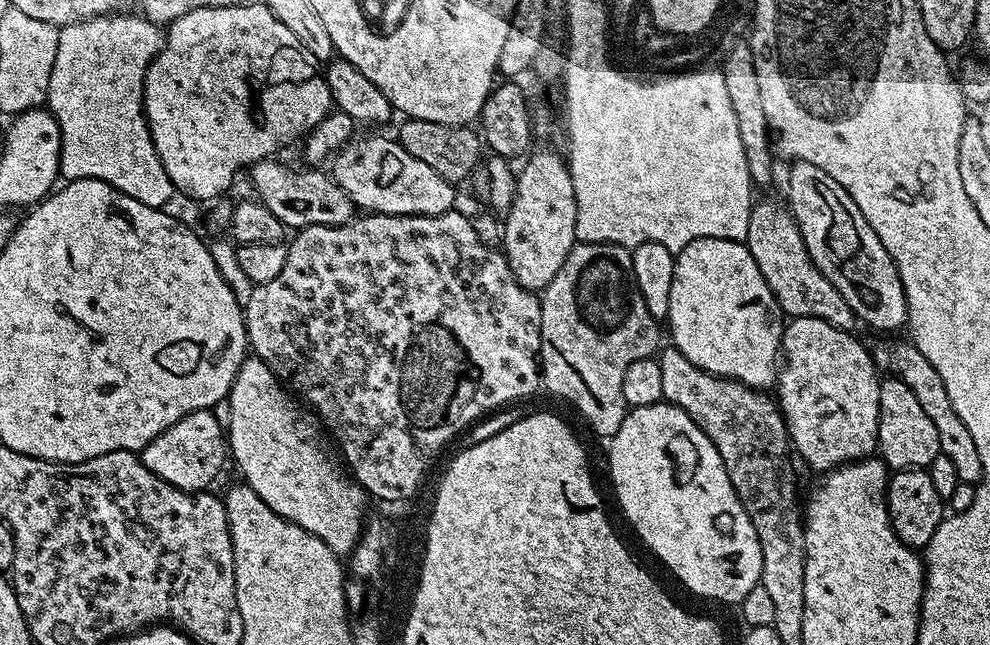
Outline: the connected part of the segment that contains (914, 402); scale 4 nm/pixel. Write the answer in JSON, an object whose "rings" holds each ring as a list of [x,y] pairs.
{"rings":[[[895,378],[881,379],[878,406],[880,407],[876,435],[878,456],[889,469],[927,469],[928,464],[942,454],[938,442],[938,430],[934,430],[934,422],[930,422],[930,417],[922,411],[922,402],[914,398],[914,390],[910,390],[906,382]]]}

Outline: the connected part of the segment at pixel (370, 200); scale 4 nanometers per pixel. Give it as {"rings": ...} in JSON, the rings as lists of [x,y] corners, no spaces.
{"rings":[[[368,136],[358,140],[345,144],[336,153],[330,175],[346,194],[350,194],[359,209],[382,216],[437,216],[453,211],[457,185],[442,178],[442,174],[426,166],[426,162],[414,158],[414,154],[406,154],[399,139]]]}

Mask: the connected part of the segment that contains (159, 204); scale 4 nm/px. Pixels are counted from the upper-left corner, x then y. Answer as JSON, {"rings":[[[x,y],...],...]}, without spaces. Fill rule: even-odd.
{"rings":[[[113,14],[110,16],[95,16],[82,22],[66,24],[60,28],[58,34],[57,58],[50,71],[50,82],[46,107],[60,123],[60,176],[65,181],[69,180],[101,180],[110,186],[117,188],[122,194],[130,194],[138,202],[142,202],[151,208],[164,208],[174,197],[174,189],[166,169],[159,160],[154,142],[151,140],[151,130],[148,129],[148,120],[144,117],[144,76],[148,73],[148,67],[152,60],[164,49],[165,33],[160,30],[148,30],[152,32],[136,32],[137,17],[132,14]]]}

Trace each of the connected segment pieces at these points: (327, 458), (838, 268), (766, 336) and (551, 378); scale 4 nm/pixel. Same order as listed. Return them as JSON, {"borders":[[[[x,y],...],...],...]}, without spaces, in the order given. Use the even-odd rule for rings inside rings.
{"borders":[[[[255,358],[245,359],[244,365],[238,370],[234,386],[228,393],[226,407],[228,451],[231,459],[236,459],[236,464],[244,475],[241,476],[243,483],[249,484],[254,494],[258,494],[258,498],[262,498],[262,502],[270,506],[270,510],[302,526],[302,530],[322,538],[322,542],[326,542],[326,546],[330,546],[330,550],[334,550],[337,556],[344,558],[347,557],[347,552],[355,553],[366,527],[366,493],[346,471],[333,441],[322,427],[320,417],[281,384],[270,366],[266,366],[266,362]]],[[[811,159],[800,160],[788,172],[788,200],[786,207],[792,211],[794,222],[802,234],[802,242],[806,242],[808,257],[818,266],[818,270],[846,298],[846,306],[856,316],[861,325],[869,324],[876,334],[896,334],[908,322],[908,303],[902,286],[902,278],[898,274],[896,264],[890,258],[886,246],[874,234],[870,222],[862,218],[862,210],[850,198],[850,194],[824,168],[820,168]]],[[[698,238],[690,242],[681,252],[675,253],[676,265],[674,266],[674,278],[670,286],[670,302],[668,303],[668,314],[666,317],[666,328],[672,331],[671,343],[686,356],[694,366],[706,370],[715,376],[725,376],[727,380],[738,380],[748,388],[757,390],[768,390],[777,383],[778,380],[778,353],[782,348],[784,339],[784,326],[786,317],[780,311],[778,302],[774,294],[770,294],[770,286],[762,278],[762,270],[758,270],[758,262],[754,262],[754,254],[750,254],[747,244],[739,240],[727,240],[726,238]]],[[[581,244],[566,254],[562,270],[545,286],[540,296],[540,374],[543,387],[573,404],[600,436],[611,438],[626,415],[622,398],[622,378],[634,362],[657,355],[661,325],[646,310],[646,302],[632,273],[632,254],[621,244]]]]}

